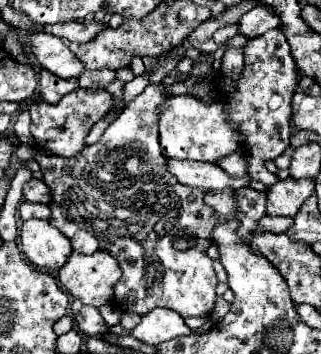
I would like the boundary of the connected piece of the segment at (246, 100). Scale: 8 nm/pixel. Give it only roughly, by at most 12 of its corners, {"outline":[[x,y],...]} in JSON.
{"outline":[[282,30],[248,40],[222,102],[172,96],[166,158],[218,162],[244,134],[250,178],[290,144],[296,64]]}

